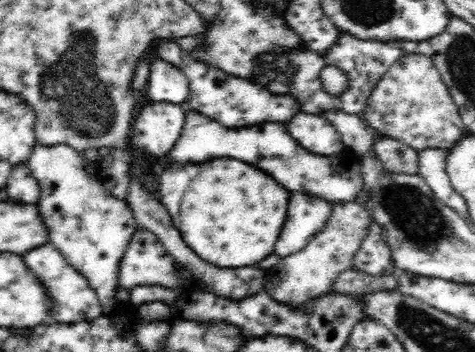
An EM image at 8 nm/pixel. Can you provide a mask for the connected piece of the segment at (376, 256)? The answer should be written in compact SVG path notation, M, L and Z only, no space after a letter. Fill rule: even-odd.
M371 223L371 231L367 235L367 239L363 241L359 253L355 255L353 267L365 271L369 274L380 274L383 272L393 272L393 274L401 274L402 271L396 269L390 258L390 249L384 244L382 235L380 235L380 227Z

